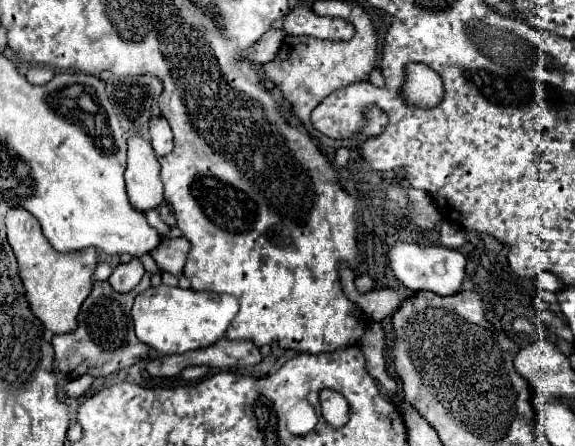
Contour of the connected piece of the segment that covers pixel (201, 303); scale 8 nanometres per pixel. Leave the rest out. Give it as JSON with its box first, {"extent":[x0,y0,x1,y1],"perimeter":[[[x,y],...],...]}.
{"extent":[131,285,239,355],"perimeter":[[[169,285],[151,287],[135,297],[131,317],[135,323],[137,339],[153,347],[161,355],[187,353],[209,347],[225,337],[225,331],[239,311],[239,301],[233,295],[199,293]]]}

